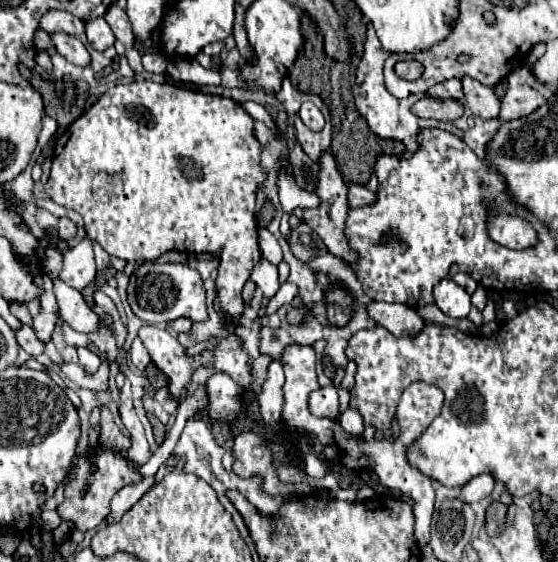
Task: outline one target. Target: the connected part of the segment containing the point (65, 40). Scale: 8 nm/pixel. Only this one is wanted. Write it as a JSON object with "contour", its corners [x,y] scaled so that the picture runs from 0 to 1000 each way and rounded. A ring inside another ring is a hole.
{"contour":[[[95,60],[95,78],[109,100],[120,103],[120,110],[134,117],[156,117],[163,110],[159,89],[145,78],[142,68],[124,60]]]}

